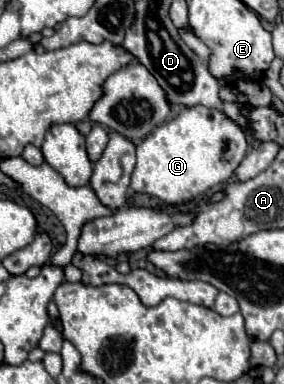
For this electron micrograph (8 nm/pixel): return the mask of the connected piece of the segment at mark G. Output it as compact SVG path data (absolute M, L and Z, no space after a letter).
M191 106L173 120L159 126L137 146L137 164L131 174L131 188L147 192L169 204L181 204L209 194L231 180L247 154L247 136L241 126L221 110Z

